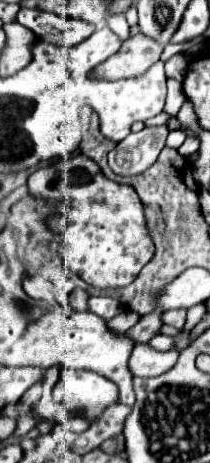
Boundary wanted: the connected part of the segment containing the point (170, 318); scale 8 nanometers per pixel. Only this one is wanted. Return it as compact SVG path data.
M173 309L165 311L165 313L161 315L161 321L163 321L165 325L171 325L171 327L181 330L183 325L185 325L186 317L187 309Z

